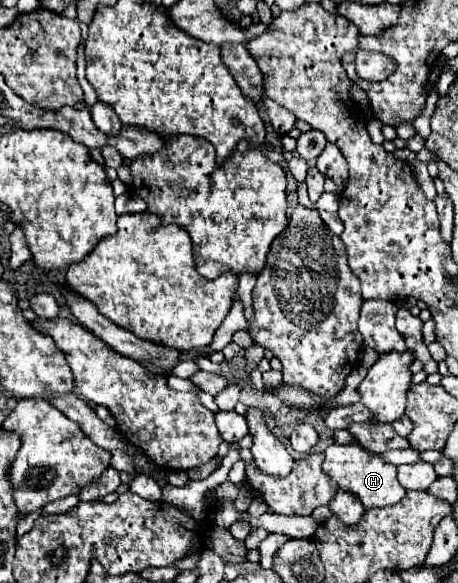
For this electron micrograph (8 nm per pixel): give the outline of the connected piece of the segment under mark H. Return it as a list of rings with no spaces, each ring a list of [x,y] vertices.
[[[332,444],[326,448],[326,458],[324,458],[324,472],[346,492],[356,494],[364,508],[380,508],[380,506],[392,506],[400,502],[406,494],[406,490],[400,486],[396,478],[396,466],[390,462],[384,462],[378,454],[370,454],[358,444]]]

